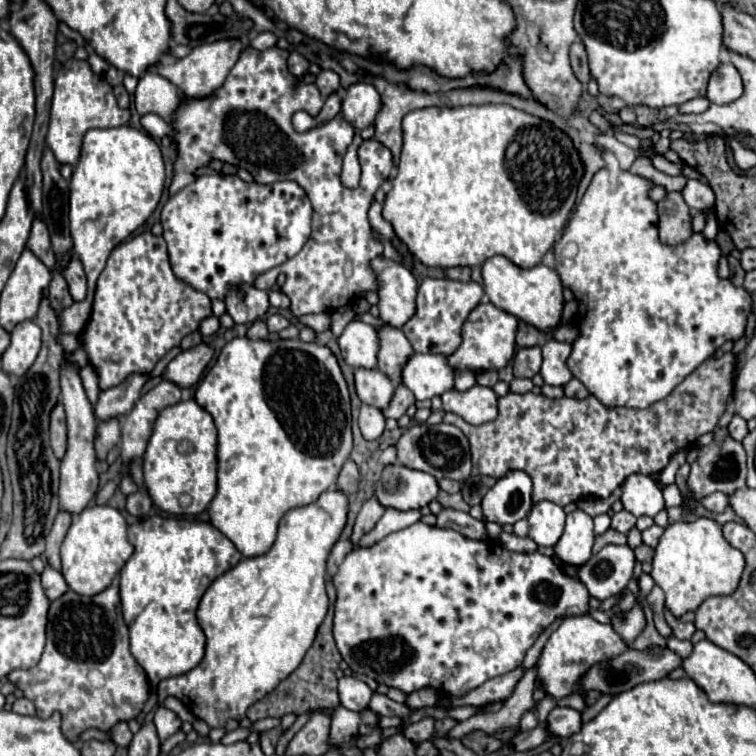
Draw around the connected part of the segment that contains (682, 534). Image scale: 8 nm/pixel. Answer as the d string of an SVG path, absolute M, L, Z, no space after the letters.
M697 518L693 522L675 522L665 528L655 548L651 576L665 592L665 606L679 618L689 610L697 610L709 596L733 594L743 568L745 558L723 538L721 524L713 518Z

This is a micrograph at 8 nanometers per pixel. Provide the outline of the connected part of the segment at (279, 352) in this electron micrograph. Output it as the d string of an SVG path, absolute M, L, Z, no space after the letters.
M247 336L243 338L233 338L231 342L227 342L217 358L217 362L213 364L213 368L205 374L203 382L197 386L195 392L195 400L199 406L203 406L215 420L217 429L217 494L211 500L209 506L209 518L211 524L221 530L233 544L235 548L243 554L243 556L261 556L265 554L273 542L275 542L275 534L277 534L277 524L281 520L281 516L297 506L307 506L311 502L315 502L319 498L321 492L329 490L335 486L337 474L345 462L345 458L351 452L353 446L353 438L351 438L351 406L349 406L349 390L345 384L345 378L341 374L341 368L337 364L337 358L333 356L333 372L331 372L331 350L327 346L321 346L317 342L301 342L301 340L251 340Z

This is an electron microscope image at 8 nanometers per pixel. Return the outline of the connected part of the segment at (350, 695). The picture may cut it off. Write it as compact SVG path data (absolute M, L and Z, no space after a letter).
M343 676L339 680L341 706L345 706L349 710L363 710L363 708L367 708L371 696L373 696L373 692L365 682L355 680L351 676Z

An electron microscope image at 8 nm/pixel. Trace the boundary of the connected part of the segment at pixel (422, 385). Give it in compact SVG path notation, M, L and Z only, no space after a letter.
M415 354L403 368L403 384L417 400L431 400L451 390L455 370L449 366L445 354Z

